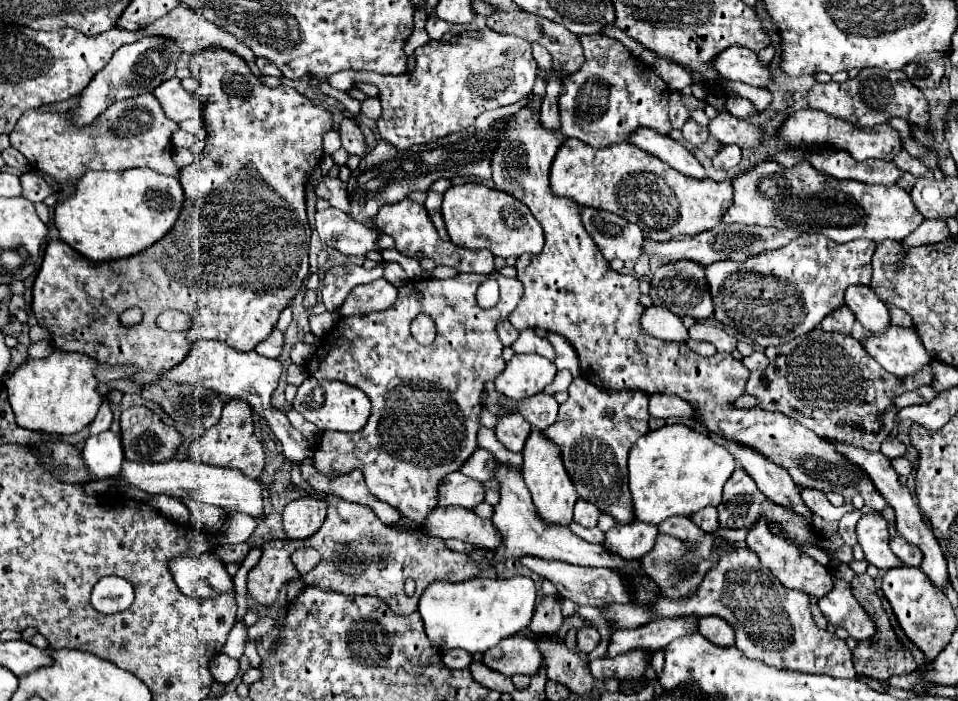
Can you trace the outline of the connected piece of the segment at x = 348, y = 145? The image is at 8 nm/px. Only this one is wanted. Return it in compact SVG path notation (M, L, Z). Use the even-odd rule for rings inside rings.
M353 120L341 122L341 144L349 154L355 154L359 158L365 158L369 154L367 140L365 140L363 132L353 124Z

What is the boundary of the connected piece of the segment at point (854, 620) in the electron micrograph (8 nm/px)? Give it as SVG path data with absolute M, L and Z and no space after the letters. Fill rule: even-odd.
M833 578L833 590L825 598L819 598L817 606L821 608L829 624L847 630L847 634L855 640L871 638L875 634L871 618L867 616L863 606L855 602L855 596L851 594L851 588L845 580Z

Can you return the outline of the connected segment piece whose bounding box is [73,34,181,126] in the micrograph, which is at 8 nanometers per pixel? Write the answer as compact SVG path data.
M145 34L141 36L137 42L133 44L125 44L121 46L111 62L95 74L95 78L89 82L89 86L81 92L81 102L79 108L73 110L73 120L77 126L87 126L91 124L111 102L115 100L123 100L123 98L133 98L145 92L151 92L155 86L159 86L161 82L169 80L175 76L175 64L181 56L179 46L175 46L175 42L171 38L165 36L153 36L153 34Z

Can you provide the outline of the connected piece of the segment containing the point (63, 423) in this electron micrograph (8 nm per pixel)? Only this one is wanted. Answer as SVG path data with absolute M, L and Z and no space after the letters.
M55 348L47 358L27 358L5 380L17 424L47 434L75 434L83 430L95 418L103 402L103 396L97 392L97 366L99 362L87 354L63 352L59 348Z

